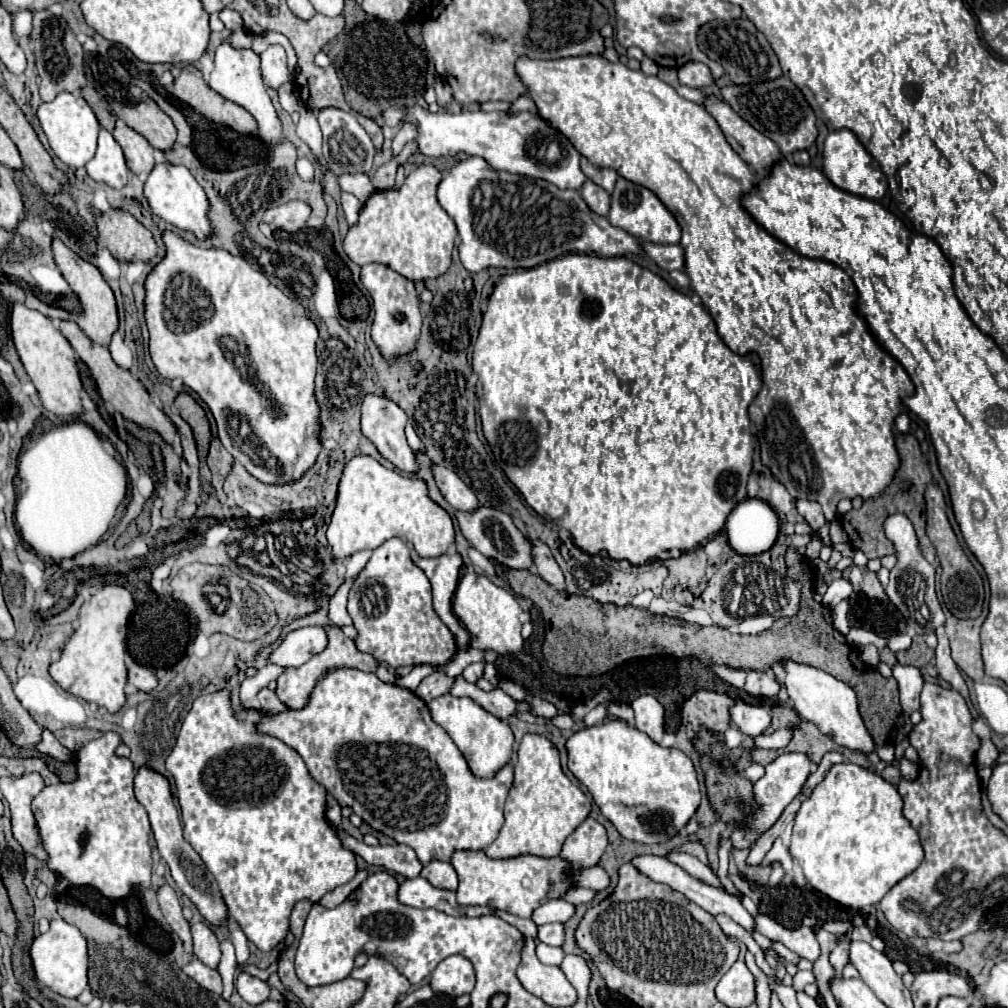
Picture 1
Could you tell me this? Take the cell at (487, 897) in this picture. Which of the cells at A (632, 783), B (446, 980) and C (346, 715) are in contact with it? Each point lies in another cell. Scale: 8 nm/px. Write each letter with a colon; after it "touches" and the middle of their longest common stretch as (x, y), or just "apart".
A: apart
B: apart
C: touches (465, 849)

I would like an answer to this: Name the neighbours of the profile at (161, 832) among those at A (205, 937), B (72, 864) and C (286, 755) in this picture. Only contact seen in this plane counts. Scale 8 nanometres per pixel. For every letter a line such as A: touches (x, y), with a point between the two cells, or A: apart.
A: touches (208, 924)
B: touches (141, 804)
C: touches (203, 863)

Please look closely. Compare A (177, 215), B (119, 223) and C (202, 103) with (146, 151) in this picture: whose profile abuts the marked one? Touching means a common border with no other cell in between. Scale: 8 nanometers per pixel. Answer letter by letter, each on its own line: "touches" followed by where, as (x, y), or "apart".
A: touches (153, 167)
B: apart
C: apart

